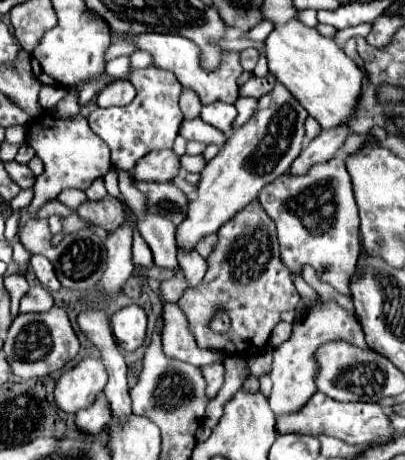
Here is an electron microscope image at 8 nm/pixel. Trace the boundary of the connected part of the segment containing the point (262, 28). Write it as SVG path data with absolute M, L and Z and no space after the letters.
M266 19L266 21L262 21L260 25L256 25L254 29L250 29L250 31L248 31L244 37L254 39L254 41L266 41L268 33L272 31L272 25L274 25L274 23L270 23L270 19Z

